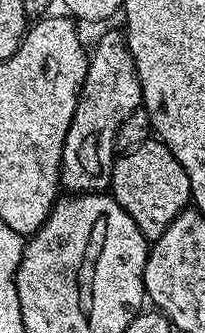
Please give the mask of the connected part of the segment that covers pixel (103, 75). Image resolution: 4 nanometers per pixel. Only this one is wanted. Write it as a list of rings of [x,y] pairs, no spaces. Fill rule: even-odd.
[[[120,28],[109,29],[101,38],[97,41],[97,46],[92,46],[91,56],[89,59],[89,70],[87,75],[83,79],[83,87],[81,88],[81,94],[77,100],[77,106],[75,107],[75,115],[71,115],[71,127],[67,127],[67,139],[63,143],[63,155],[61,156],[61,189],[68,191],[70,194],[74,193],[99,193],[109,189],[111,183],[111,175],[113,174],[113,162],[118,156],[119,150],[117,147],[117,132],[119,127],[123,127],[123,119],[127,119],[127,115],[131,115],[136,109],[142,108],[141,103],[141,84],[139,83],[139,71],[137,70],[137,64],[135,59],[131,55],[129,45],[125,42],[124,32]]]

